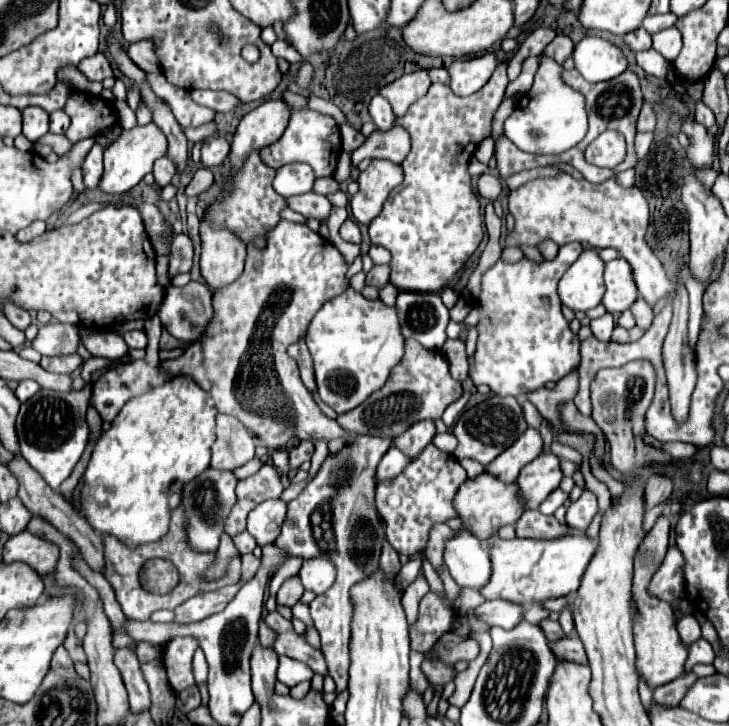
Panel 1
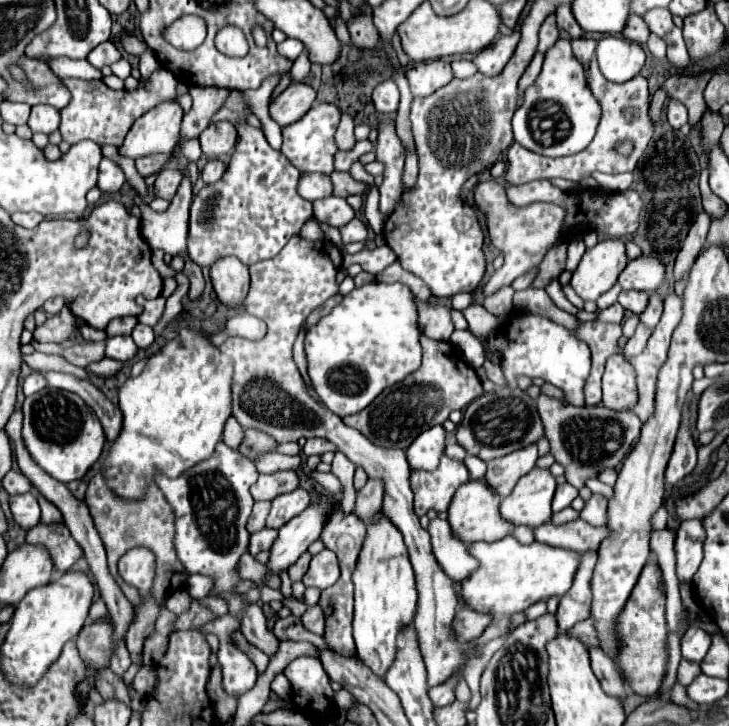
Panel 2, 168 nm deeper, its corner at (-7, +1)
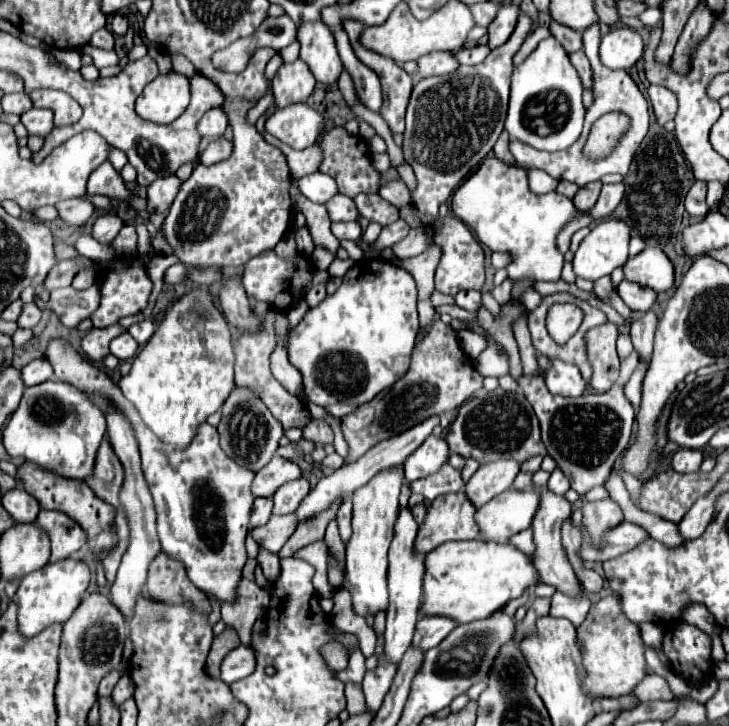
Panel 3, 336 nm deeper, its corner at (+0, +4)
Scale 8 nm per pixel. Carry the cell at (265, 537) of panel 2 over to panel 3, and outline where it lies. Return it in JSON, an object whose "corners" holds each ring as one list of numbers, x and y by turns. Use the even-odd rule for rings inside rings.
{"corners":[[283,515,283,517,271,517,265,525,251,529,253,539,263,545,271,553,279,553,279,549,287,543,291,533,295,531,297,521,295,515]]}

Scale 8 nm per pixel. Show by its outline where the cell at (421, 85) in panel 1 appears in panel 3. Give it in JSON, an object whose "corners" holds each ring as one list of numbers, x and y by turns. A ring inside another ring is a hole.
{"corners":[[435,51,419,61,419,75,417,77,433,77,433,75,449,75,459,67,459,61,455,61,453,53,443,53]]}

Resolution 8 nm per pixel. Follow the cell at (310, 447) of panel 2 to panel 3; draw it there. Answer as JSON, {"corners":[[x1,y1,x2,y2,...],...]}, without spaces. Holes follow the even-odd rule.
{"corners":[[311,419,303,427,303,437,317,445,327,445,327,443,333,443,333,429,323,419]]}

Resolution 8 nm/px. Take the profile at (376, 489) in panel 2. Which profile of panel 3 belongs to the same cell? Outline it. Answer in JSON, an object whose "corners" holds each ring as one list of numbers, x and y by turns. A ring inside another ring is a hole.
{"corners":[[345,499,337,511,337,527,339,527,339,537,343,543,349,541,351,537,351,499]]}

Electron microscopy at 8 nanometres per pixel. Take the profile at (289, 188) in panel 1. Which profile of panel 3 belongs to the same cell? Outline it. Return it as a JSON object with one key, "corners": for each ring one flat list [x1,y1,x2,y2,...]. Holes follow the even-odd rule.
{"corners":[[319,171,297,179,297,185,299,185,299,191,307,199,311,199,313,203,327,203,339,191,337,185,335,185,335,181,329,175,323,175]]}

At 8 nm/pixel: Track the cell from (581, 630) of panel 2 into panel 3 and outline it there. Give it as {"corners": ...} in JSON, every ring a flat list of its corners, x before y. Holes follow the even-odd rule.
{"corners":[[615,593,591,603,587,619,577,629,577,645,585,667,583,691,591,693,595,699,629,695,633,687,647,675,645,647,639,635,639,627,623,615,619,597]]}

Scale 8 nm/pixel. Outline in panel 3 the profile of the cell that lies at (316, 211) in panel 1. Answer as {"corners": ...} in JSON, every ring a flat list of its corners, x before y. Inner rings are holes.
{"corners":[[337,193,329,203,325,203,331,221,357,221,359,211,355,207,355,201,351,197,345,197]]}

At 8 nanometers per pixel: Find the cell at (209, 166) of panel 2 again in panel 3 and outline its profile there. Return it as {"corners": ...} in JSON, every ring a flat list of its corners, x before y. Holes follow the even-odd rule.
{"corners":[[217,139,217,141,211,141,209,145,207,145,207,149,201,153,201,163,203,165,215,165,215,163,219,163,219,161,225,161,227,157,231,157,231,149,233,149,233,145,231,145,231,141,227,141,227,139]]}

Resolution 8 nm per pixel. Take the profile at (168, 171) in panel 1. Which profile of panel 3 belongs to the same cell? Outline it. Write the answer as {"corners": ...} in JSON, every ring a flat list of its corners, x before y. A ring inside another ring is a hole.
{"corners":[[175,175,161,177,147,187,147,211,153,215,165,215,179,193,181,181]]}

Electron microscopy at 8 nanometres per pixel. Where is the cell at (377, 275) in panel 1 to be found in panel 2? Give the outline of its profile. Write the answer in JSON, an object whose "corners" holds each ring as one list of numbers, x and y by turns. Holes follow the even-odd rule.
{"corners":[[384,244,382,248,374,248,374,250,364,250,360,254,354,256,344,256,344,266,348,268,350,264,360,264,364,268,364,272,376,276,380,274,384,268,388,268,392,262,396,260,394,252]]}

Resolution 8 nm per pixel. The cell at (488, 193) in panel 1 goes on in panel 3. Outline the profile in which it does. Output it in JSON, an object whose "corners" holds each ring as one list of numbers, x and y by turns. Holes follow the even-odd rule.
{"corners":[[495,155,483,159,479,169,465,179,465,183,453,193,451,211,465,225,473,227,479,241,491,251,513,253,515,259,507,267,509,277,531,281,557,281,561,279,563,253,557,249,557,235,561,229,579,215,589,215,593,221,605,219,621,201,623,183,603,185,599,201,591,211,575,209,573,201,559,193,535,195,527,185,527,171,517,165,507,165]]}

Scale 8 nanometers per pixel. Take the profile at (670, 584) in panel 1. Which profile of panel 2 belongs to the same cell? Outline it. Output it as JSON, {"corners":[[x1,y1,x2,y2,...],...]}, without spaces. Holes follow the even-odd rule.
{"corners":[[684,520,676,532,676,576,680,584,690,584,702,562,702,542,706,534,700,520]]}

